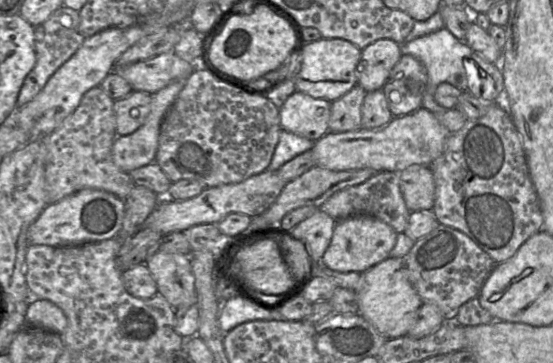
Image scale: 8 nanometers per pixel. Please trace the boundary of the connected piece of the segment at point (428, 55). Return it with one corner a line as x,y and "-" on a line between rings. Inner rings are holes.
447,28
418,37
405,44
400,44
403,55
411,55
417,58
424,65
428,81
422,100
422,107
429,110
436,116
442,115
447,109
440,106
435,100
435,91
441,83
448,83
452,86
467,91
467,79
463,60
474,52
464,41
458,40

